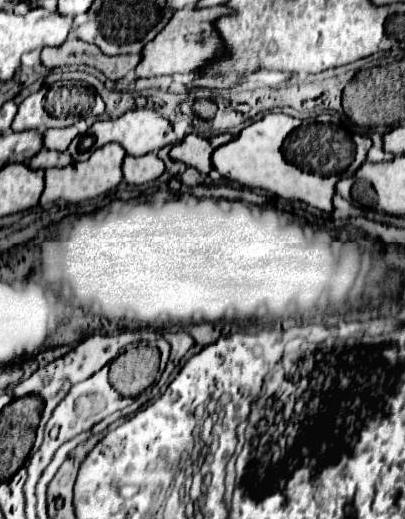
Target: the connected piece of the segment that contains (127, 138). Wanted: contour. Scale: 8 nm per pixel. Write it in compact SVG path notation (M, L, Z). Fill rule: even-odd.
M134 109L134 111L128 111L124 113L122 117L118 117L116 121L98 121L98 127L90 127L92 131L86 131L84 135L78 135L74 139L74 143L70 143L68 147L68 153L74 161L84 161L88 159L98 147L104 147L106 143L120 143L128 155L146 155L150 151L156 151L156 149L162 149L164 145L174 145L178 143L180 139L176 137L172 125L168 119L160 117L156 111L152 109ZM144 135L154 135L154 143L142 143L144 141Z

